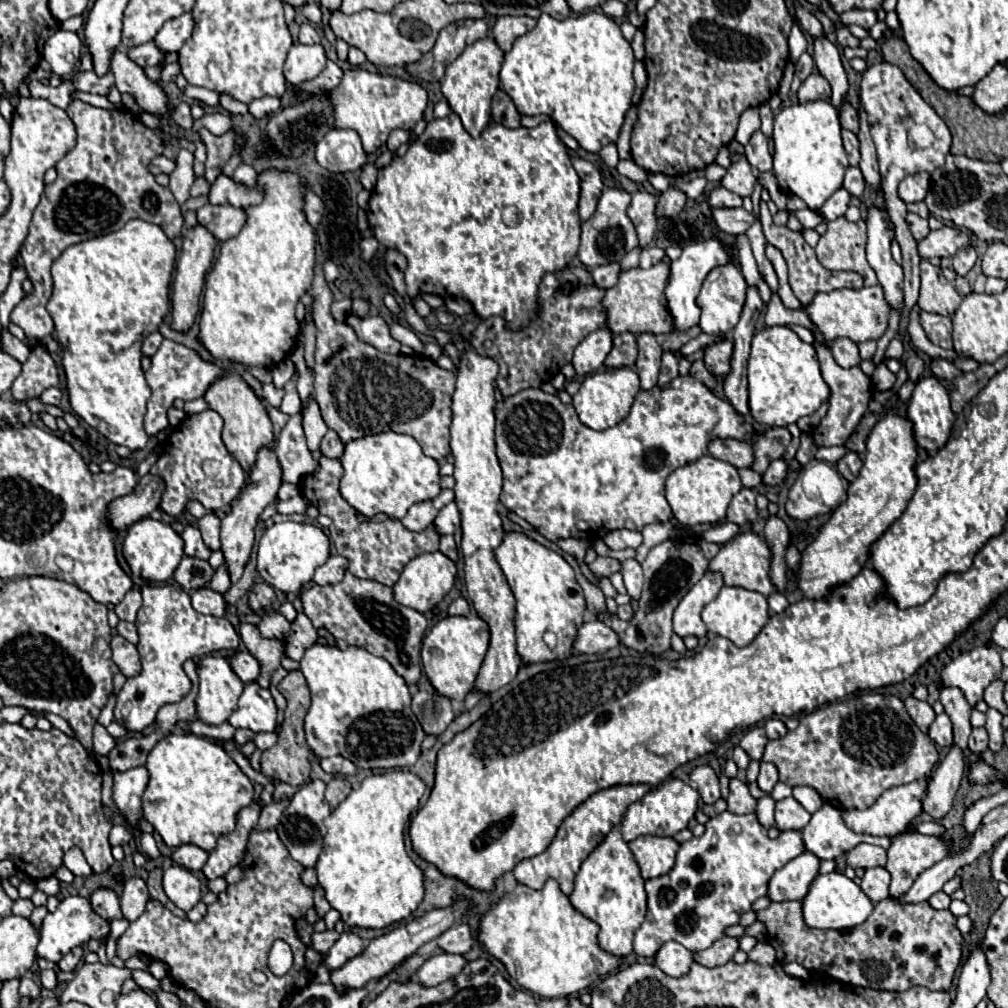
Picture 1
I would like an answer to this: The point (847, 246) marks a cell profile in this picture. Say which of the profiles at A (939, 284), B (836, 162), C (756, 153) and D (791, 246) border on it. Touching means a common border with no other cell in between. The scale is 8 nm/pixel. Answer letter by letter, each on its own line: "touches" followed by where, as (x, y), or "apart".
A: apart
B: apart
C: apart
D: touches (837, 270)

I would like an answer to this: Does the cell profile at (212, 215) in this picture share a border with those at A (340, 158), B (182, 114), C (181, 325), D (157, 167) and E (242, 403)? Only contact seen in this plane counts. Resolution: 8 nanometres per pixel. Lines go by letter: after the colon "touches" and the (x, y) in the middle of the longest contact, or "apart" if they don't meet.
A: apart
B: apart
C: touches (209, 232)
D: apart
E: apart

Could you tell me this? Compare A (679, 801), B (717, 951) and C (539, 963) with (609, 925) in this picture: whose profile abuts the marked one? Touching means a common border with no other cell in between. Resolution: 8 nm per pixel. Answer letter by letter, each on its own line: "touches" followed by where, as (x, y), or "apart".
A: touches (621, 835)
B: apart
C: touches (598, 929)

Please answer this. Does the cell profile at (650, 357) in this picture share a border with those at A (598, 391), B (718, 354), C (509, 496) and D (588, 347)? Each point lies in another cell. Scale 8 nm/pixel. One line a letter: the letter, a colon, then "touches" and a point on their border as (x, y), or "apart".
A: touches (639, 379)
B: apart
C: touches (648, 389)
D: apart

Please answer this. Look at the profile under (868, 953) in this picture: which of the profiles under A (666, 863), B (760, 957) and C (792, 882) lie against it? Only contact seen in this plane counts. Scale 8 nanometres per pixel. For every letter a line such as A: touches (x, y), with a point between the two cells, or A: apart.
A: apart
B: touches (774, 950)
C: touches (785, 901)

